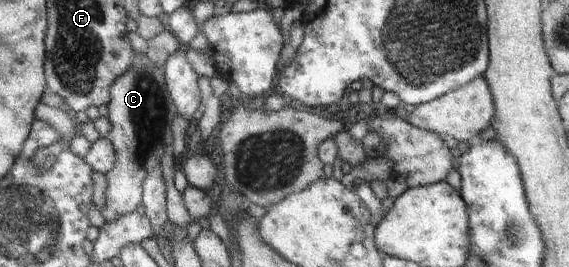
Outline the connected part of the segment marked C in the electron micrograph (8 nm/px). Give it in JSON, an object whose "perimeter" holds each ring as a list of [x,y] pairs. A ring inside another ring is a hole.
{"perimeter":[[[135,55],[135,63],[122,78],[111,86],[109,115],[111,131],[107,139],[114,145],[115,166],[105,173],[107,179],[106,204],[101,210],[105,223],[115,221],[119,215],[133,213],[141,207],[142,184],[161,156],[173,142],[171,126],[177,116],[171,95],[165,87],[164,69],[153,65],[147,55]]]}

